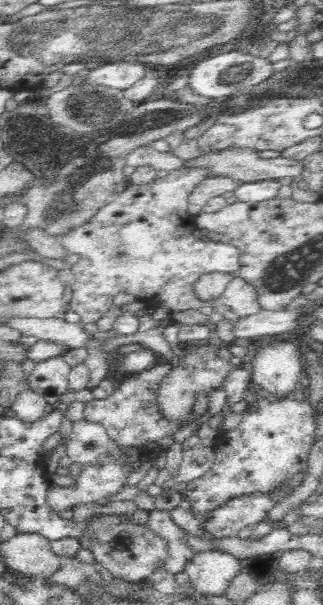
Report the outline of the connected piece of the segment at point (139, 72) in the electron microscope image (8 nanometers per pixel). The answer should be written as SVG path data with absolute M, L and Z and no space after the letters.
M124 61L118 64L100 65L85 76L83 85L110 87L125 91L144 76L144 70L146 68L143 64L124 64Z

